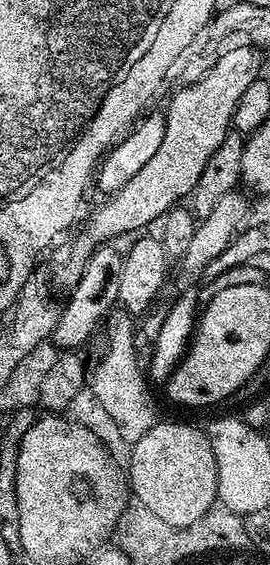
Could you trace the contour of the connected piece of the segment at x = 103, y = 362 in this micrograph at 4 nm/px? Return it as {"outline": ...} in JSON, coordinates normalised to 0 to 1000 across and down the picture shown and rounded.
{"outline":[[[452,543],[426,545],[393,561],[393,619],[381,621],[348,662],[337,658],[326,667],[326,687],[348,696],[356,715],[422,735],[441,775],[467,784],[522,777],[593,738],[570,726],[570,703],[556,697],[559,683],[533,658],[530,641],[526,646],[511,641],[511,625],[496,619],[496,572],[500,563]]]}

